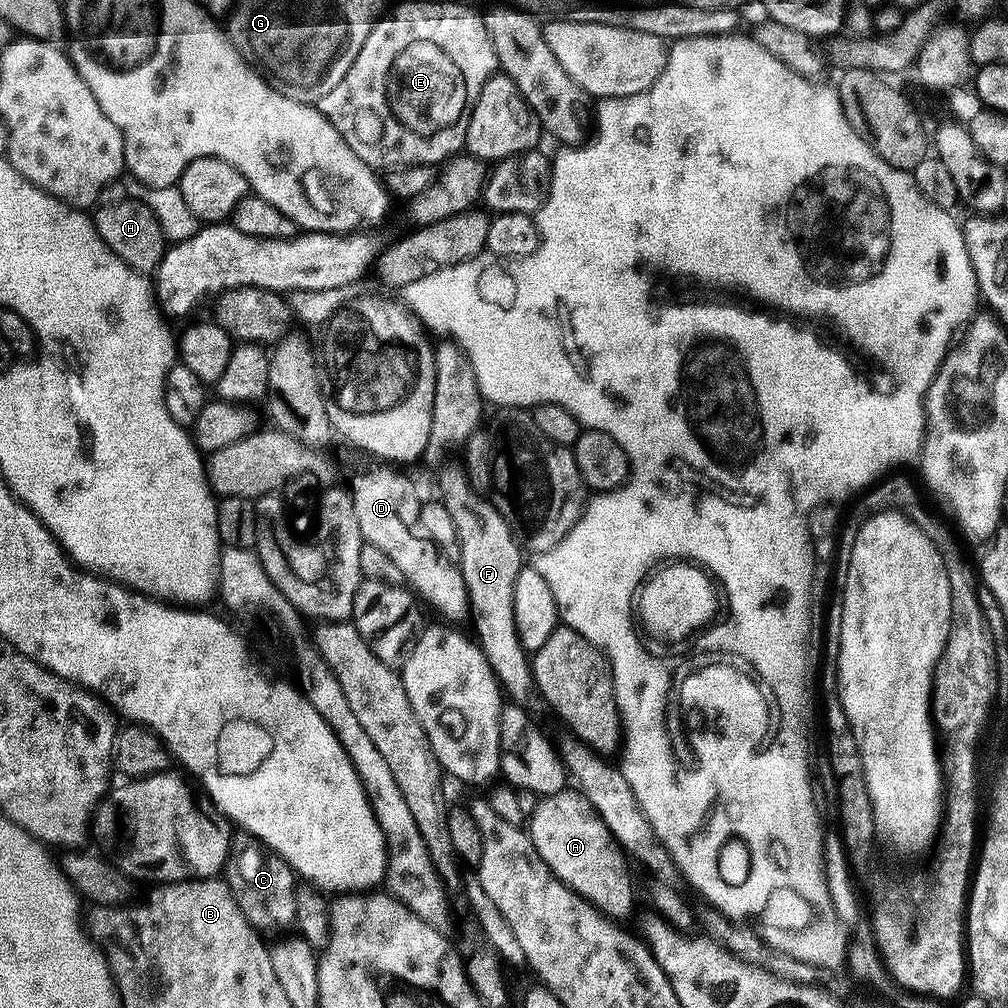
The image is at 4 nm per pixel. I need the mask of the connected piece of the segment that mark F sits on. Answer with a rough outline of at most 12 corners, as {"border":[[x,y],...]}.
{"border":[[441,470],[474,636],[503,691],[534,681],[514,622],[522,548],[467,471]]}

